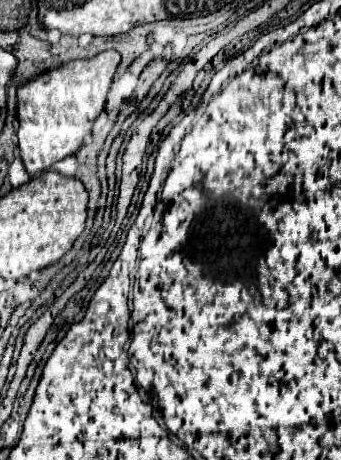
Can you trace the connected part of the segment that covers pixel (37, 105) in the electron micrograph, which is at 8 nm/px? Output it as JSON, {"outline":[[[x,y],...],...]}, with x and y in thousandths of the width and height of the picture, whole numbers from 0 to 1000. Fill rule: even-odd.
{"outline":[[[305,111],[270,128],[194,137],[135,154],[100,176],[53,189],[53,324],[88,385],[147,372],[158,354],[217,337],[246,302],[270,289],[276,263],[311,233],[311,207],[328,185],[340,146],[352,141],[346,111]]]}

